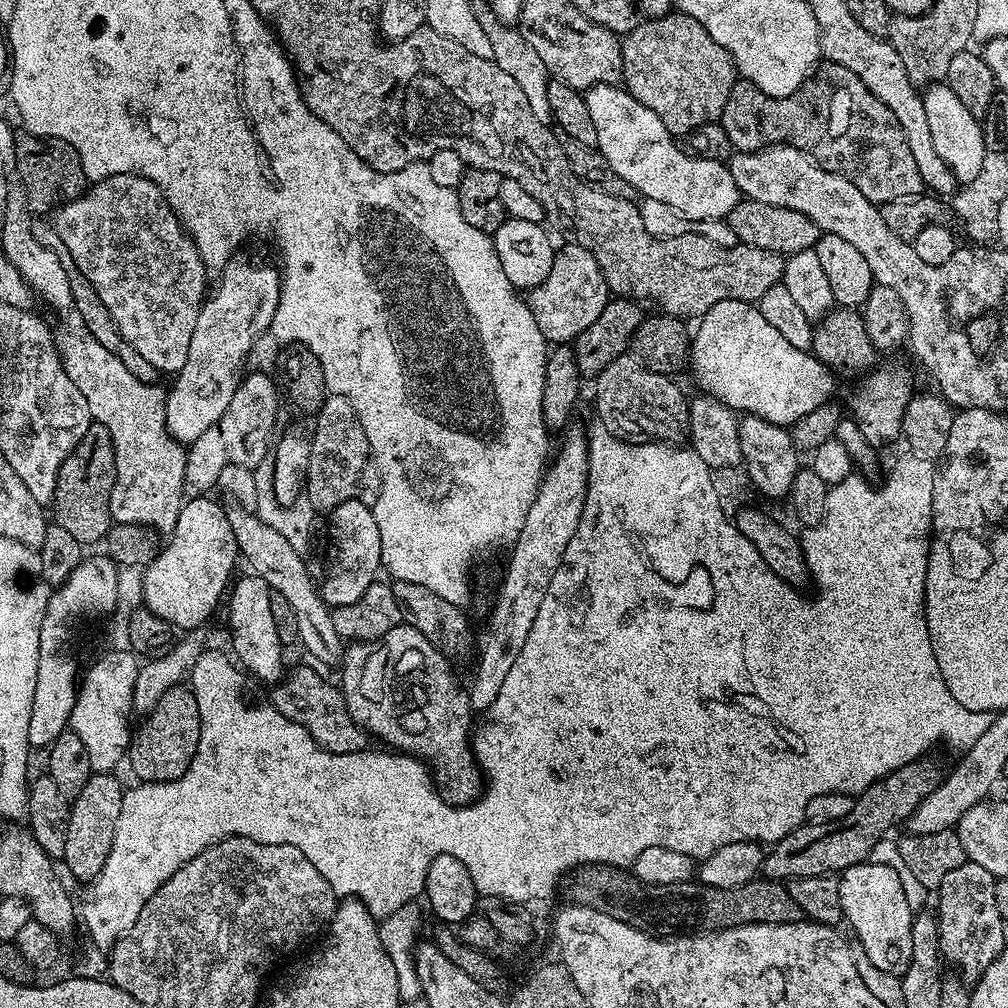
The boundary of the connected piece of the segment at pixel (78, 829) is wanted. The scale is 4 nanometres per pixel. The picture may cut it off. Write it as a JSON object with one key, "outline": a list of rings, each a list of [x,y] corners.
{"outline":[[[111,772],[95,773],[86,782],[86,786],[82,786],[82,794],[78,794],[78,798],[71,801],[72,813],[68,819],[66,850],[62,863],[76,880],[95,880],[102,866],[106,866],[106,858],[110,858],[110,846],[114,846],[114,829],[118,826],[118,813],[122,811],[122,798],[125,793],[116,778]]]}

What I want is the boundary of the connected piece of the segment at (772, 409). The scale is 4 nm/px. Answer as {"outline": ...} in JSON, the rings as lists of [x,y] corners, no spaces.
{"outline":[[[727,300],[726,302],[718,302],[718,306],[710,306],[710,310],[699,321],[700,329],[695,329],[692,336],[692,350],[690,353],[690,372],[696,375],[696,380],[700,383],[699,391],[701,393],[713,396],[715,400],[721,400],[726,406],[730,406],[738,414],[747,414],[757,416],[758,418],[766,418],[766,422],[774,422],[775,424],[783,424],[791,426],[797,424],[802,418],[806,418],[806,414],[810,414],[810,410],[818,410],[818,406],[829,403],[833,399],[832,391],[836,388],[836,380],[831,376],[829,369],[820,359],[812,354],[811,351],[803,352],[794,346],[790,346],[790,342],[786,342],[786,338],[782,338],[782,334],[778,334],[778,330],[774,330],[774,326],[770,326],[770,322],[766,322],[766,318],[762,318],[759,307],[753,306],[747,300]]]}

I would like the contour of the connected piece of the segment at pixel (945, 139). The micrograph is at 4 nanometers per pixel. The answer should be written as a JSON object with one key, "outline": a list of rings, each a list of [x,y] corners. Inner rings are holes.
{"outline":[[[948,83],[930,84],[923,89],[924,109],[926,110],[926,126],[930,126],[930,139],[934,141],[934,150],[938,150],[938,158],[948,165],[954,178],[961,185],[967,186],[979,176],[982,170],[984,146],[984,125],[962,106],[961,99],[951,90]]]}

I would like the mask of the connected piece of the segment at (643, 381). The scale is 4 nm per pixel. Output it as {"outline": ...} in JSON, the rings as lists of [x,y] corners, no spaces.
{"outline":[[[634,354],[614,358],[614,362],[610,362],[610,366],[606,366],[606,370],[602,370],[594,380],[596,412],[600,415],[599,423],[609,430],[629,432],[629,434],[624,434],[627,434],[631,443],[634,444],[643,444],[647,438],[652,442],[663,442],[673,446],[683,445],[688,440],[690,430],[690,414],[688,413],[690,400],[687,395],[684,397],[683,390],[675,384],[676,382],[671,376],[664,376],[661,372],[650,370]]]}

